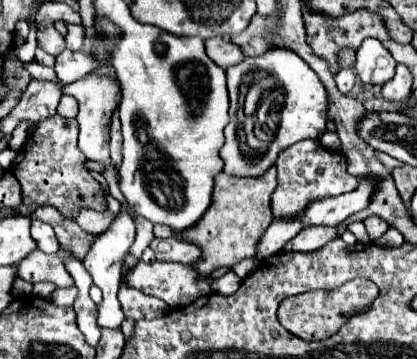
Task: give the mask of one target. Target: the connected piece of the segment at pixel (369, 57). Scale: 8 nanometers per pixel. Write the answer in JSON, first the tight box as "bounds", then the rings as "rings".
{"bounds":[355,38,397,84],"rings":[[[367,38],[357,50],[355,72],[363,84],[385,84],[393,78],[397,62],[391,52],[375,38]]]}

